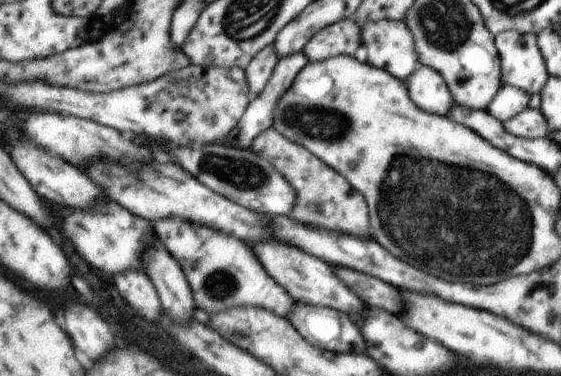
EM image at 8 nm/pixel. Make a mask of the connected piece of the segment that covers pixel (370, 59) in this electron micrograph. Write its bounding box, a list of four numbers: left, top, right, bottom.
[360,20,419,80]

